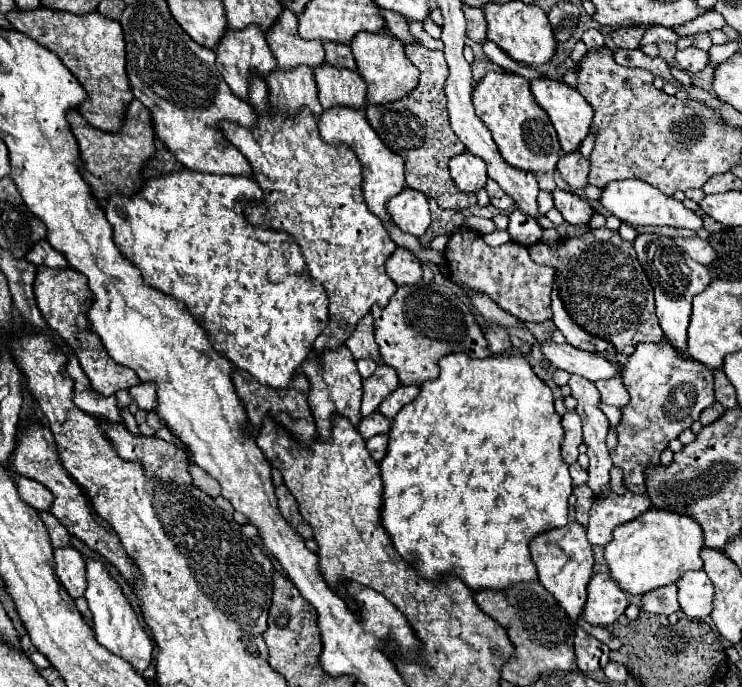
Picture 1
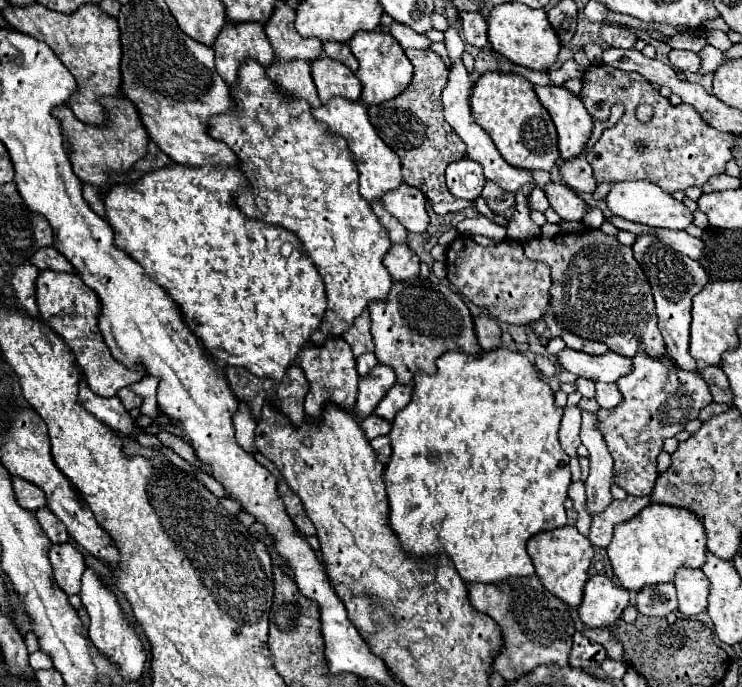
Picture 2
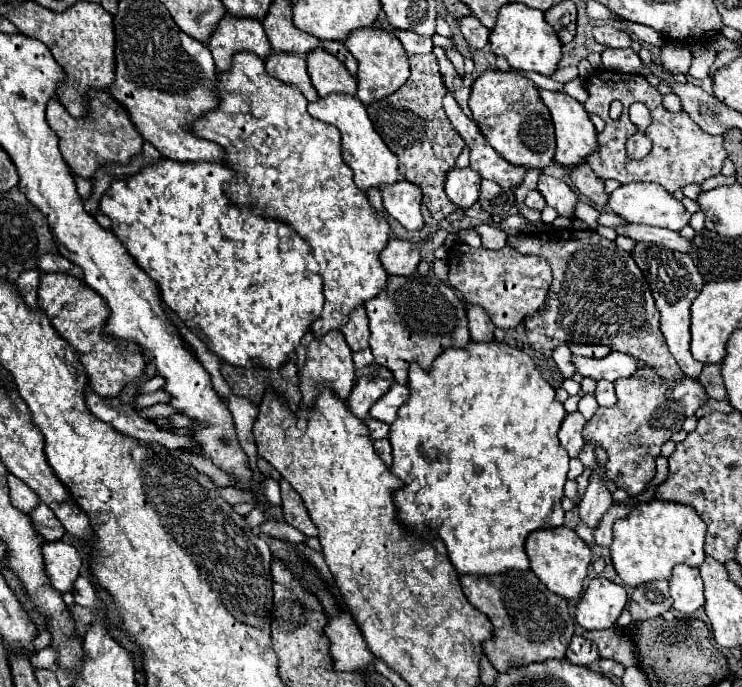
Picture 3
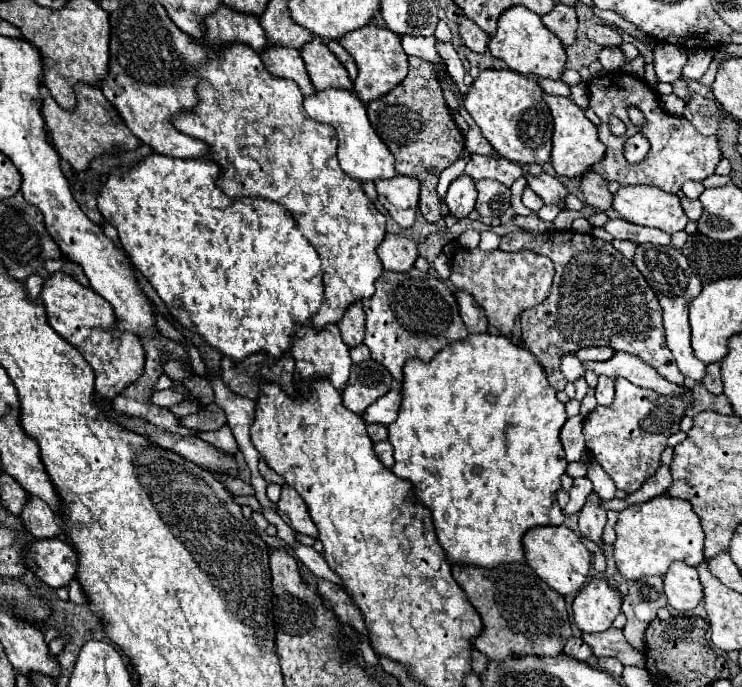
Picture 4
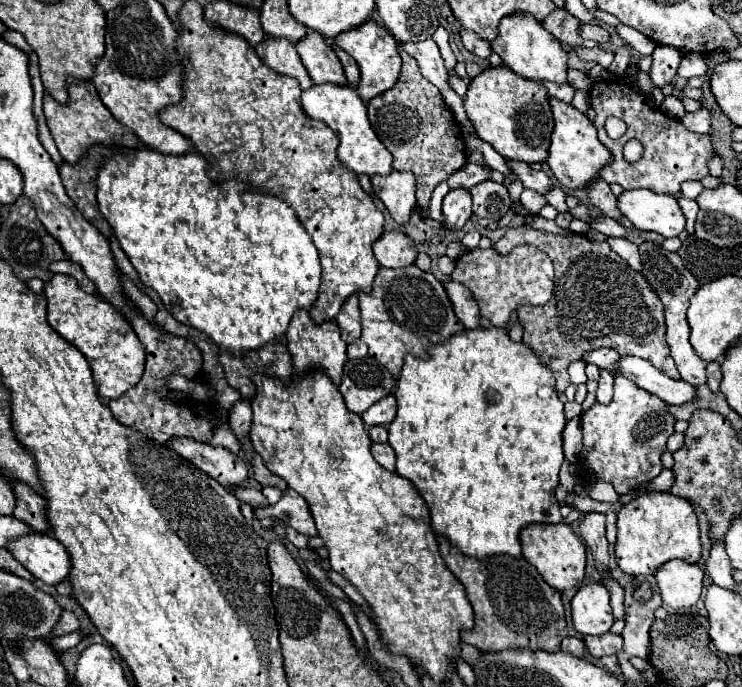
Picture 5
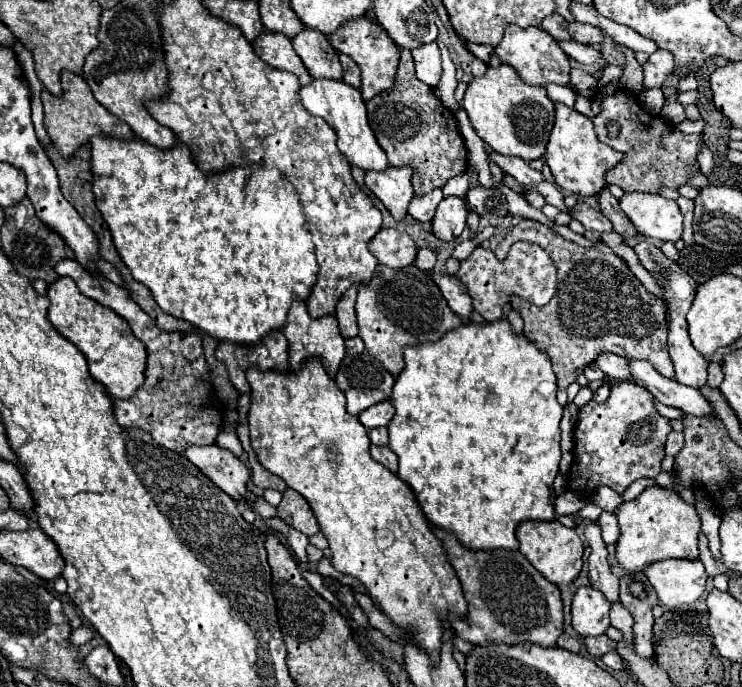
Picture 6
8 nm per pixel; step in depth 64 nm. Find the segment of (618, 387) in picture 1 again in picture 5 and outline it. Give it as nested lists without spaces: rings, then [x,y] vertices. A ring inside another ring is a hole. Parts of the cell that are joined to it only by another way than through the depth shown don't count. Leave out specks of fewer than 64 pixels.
[[[606,370],[600,372],[600,380],[598,380],[598,390],[596,390],[596,400],[600,404],[610,404],[612,402],[612,384],[614,384],[614,376]]]

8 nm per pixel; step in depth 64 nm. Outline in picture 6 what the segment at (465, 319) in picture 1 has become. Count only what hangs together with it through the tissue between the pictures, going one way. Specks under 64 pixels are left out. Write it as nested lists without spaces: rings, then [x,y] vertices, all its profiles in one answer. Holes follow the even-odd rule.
[[[414,264],[394,270],[388,266],[378,266],[370,284],[358,286],[356,316],[360,338],[366,344],[370,356],[374,356],[394,378],[404,368],[404,348],[420,346],[424,342],[436,342],[446,332],[458,328],[462,320],[448,308],[440,288],[432,276]]]

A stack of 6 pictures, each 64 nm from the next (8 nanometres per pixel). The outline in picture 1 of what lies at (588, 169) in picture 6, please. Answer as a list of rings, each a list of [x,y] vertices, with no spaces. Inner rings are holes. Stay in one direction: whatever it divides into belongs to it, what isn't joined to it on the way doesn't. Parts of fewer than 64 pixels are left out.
[[[536,78],[530,82],[532,86],[532,94],[536,98],[536,102],[540,104],[540,108],[546,110],[546,114],[550,116],[550,122],[554,124],[562,150],[564,152],[574,152],[578,150],[580,142],[588,136],[590,130],[590,122],[592,122],[592,106],[584,100],[584,96],[580,96],[580,92],[574,86],[568,86],[562,80],[552,80],[552,78]]]

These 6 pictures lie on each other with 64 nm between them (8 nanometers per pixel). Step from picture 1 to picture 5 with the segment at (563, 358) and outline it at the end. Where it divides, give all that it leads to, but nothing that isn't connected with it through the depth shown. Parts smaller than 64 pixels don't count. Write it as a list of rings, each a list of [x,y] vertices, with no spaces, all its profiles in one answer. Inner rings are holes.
[[[620,356],[616,362],[614,374],[622,374],[632,380],[636,386],[656,394],[668,404],[686,404],[694,400],[694,388],[684,384],[684,380],[670,380],[666,374],[656,370],[648,360],[634,358],[634,356]]]

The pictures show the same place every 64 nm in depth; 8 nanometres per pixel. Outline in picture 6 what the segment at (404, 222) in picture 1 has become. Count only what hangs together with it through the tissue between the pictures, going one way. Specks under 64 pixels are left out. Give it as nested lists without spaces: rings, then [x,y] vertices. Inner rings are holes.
[[[388,166],[384,172],[366,172],[366,186],[374,192],[374,196],[388,208],[388,212],[396,220],[404,220],[408,216],[408,204],[414,198],[412,188],[412,168]]]

